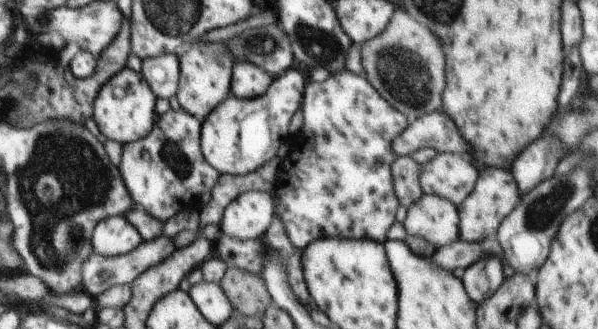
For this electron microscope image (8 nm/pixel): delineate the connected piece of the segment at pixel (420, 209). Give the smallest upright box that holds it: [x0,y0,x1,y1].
[403,193,460,248]

